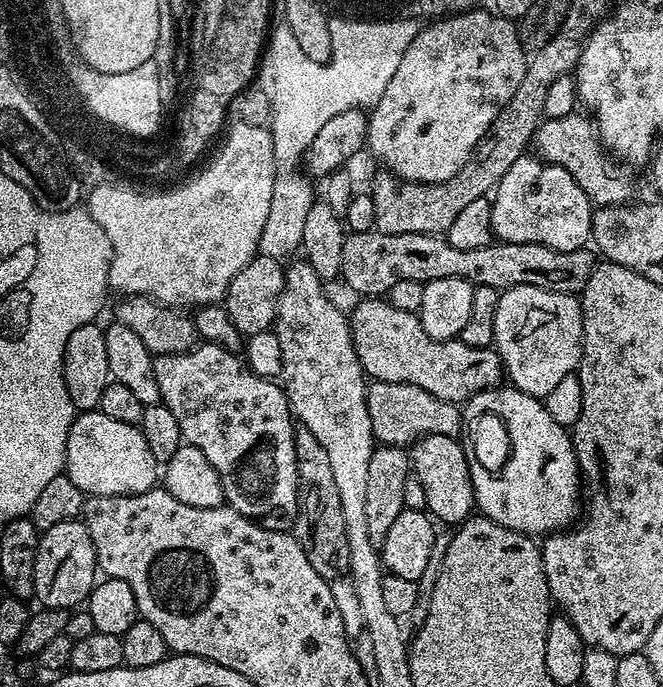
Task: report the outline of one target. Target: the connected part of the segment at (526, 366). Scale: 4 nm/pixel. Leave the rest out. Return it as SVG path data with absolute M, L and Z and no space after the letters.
M525 284L503 289L494 314L494 347L504 364L511 387L543 398L554 390L557 382L562 382L562 378L573 375L579 369L580 355L584 349L584 319L579 299L571 292L555 292Z

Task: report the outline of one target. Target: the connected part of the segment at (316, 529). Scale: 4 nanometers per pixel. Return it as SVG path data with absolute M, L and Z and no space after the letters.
M302 426L295 429L294 454L298 482L296 483L296 528L294 535L298 546L302 546L302 554L306 554L310 566L318 570L318 574L326 581L339 580L348 572L350 550L346 538L346 524L342 522L342 502L338 498L338 486L334 482L334 474L330 467L330 457L326 450Z

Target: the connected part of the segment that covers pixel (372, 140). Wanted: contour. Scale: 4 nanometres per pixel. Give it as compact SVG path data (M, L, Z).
M480 11L459 12L456 16L446 16L425 23L421 27L420 33L414 38L414 42L410 42L406 54L402 54L402 62L398 62L398 70L394 70L394 78L390 78L390 82L386 82L386 90L382 90L376 103L371 105L368 112L366 148L369 153L372 151L372 156L378 163L384 164L380 166L391 172L393 176L398 176L400 179L414 184L441 184L454 178L454 174L458 174L458 170L462 170L462 166L466 166L466 162L474 155L477 146L480 145L480 139L484 137L486 130L490 130L494 118L498 118L498 114L504 109L506 102L510 102L510 98L514 98L514 90L518 90L518 82L522 82L522 74L526 74L528 65L526 49L520 42L517 25L509 17L499 15L495 11Z

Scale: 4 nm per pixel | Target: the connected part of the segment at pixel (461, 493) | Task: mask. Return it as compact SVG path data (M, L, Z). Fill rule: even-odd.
M430 434L422 436L410 448L410 468L422 482L426 494L426 508L441 525L459 526L473 515L476 508L476 488L468 469L470 457L465 445L455 436Z

